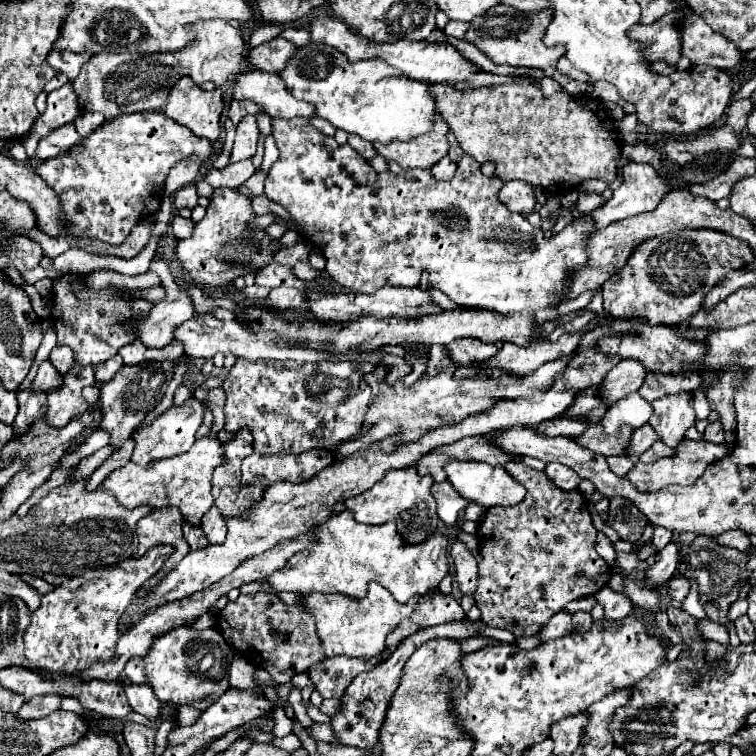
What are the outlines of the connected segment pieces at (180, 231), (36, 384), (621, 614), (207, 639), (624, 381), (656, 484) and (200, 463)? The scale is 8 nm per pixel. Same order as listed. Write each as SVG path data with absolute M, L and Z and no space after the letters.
M175 214L175 216L171 218L169 226L171 226L171 232L173 232L177 238L187 238L187 236L191 236L195 222L193 222L191 218L183 218L183 216Z
M41 362L31 386L33 388L59 388L61 380L63 380L63 376L55 370L55 366L51 362Z
M603 586L595 594L595 600L599 600L605 606L605 616L609 616L609 620L625 618L631 612L631 600L625 594L613 592L609 586Z
M185 626L165 632L143 658L131 658L125 665L124 674L136 684L153 686L155 696L161 702L193 704L193 696L221 696L229 688L229 666L233 650L215 628L195 632Z
M621 360L605 374L603 382L599 384L601 402L613 404L615 400L621 400L621 396L635 392L641 386L645 372L647 370L637 360Z
M681 440L681 444L677 446L677 454L671 458L659 458L651 464L645 462L637 462L627 474L625 478L637 486L639 492L657 492L659 488L667 486L667 484L679 484L679 486L687 486L693 484L701 472L705 472L705 466L711 464L713 460L721 460L727 454L727 446L725 444L711 444L711 442L695 442L695 440Z
M201 438L195 440L193 448L189 448L181 456L157 460L157 464L151 464L149 468L141 468L137 464L127 464L115 472L111 472L101 488L113 492L113 496L119 500L121 506L133 510L137 506L149 506L149 508L167 508L177 506L183 514L183 520L191 526L201 524L201 516L213 506L211 496L211 474L217 464L221 464L221 442L215 438Z

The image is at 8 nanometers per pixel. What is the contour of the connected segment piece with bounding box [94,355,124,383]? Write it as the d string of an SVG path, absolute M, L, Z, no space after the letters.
M119 355L102 364L96 365L94 367L96 380L103 383L108 382L123 366L123 359Z

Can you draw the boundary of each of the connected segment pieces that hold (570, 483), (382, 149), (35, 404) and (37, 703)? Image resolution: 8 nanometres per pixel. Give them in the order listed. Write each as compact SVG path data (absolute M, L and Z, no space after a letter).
M557 462L547 464L545 472L561 490L575 490L579 486L579 480L581 480L577 476L577 472L573 472L571 468L565 468L563 464L557 464Z
M439 114L433 118L433 128L427 134L421 134L409 142L393 142L393 144L377 144L373 142L377 154L381 154L385 160L393 160L403 168L431 168L437 160L441 160L447 150L447 138L445 134L449 132L447 124L441 120Z
M25 388L17 392L17 400L19 400L19 412L11 428L15 428L15 432L19 434L25 432L31 424L35 424L41 418L41 412L45 412L45 392Z
M43 694L25 700L21 710L17 712L17 718L45 718L45 714L51 714L59 708L61 696L59 694Z

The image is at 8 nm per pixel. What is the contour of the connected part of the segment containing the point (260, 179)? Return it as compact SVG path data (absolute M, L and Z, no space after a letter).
M255 172L247 182L243 182L243 184L237 188L237 192L243 194L243 196L247 196L249 200L253 200L253 198L257 198L257 196L263 196L265 176L267 176L267 172Z

